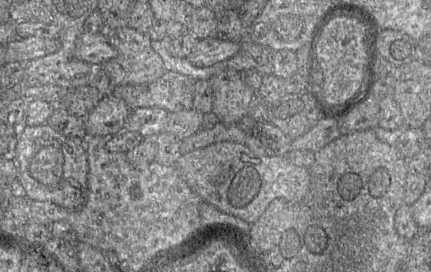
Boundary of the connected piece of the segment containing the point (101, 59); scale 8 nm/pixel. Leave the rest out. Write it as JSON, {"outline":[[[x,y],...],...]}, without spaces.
{"outline":[[[84,32],[77,40],[75,57],[93,66],[103,66],[116,57],[116,49],[106,33]]]}

